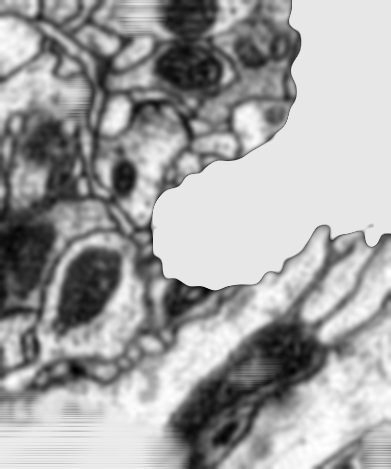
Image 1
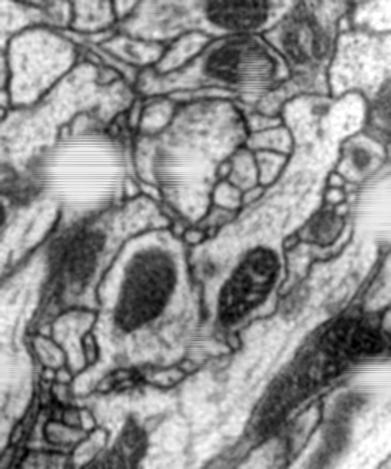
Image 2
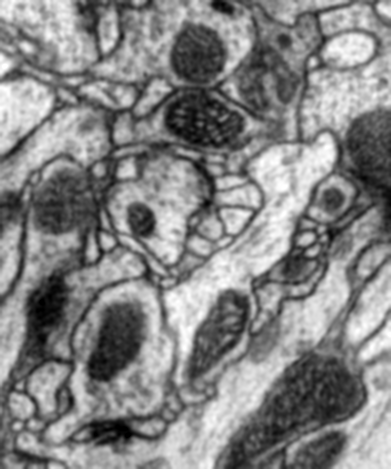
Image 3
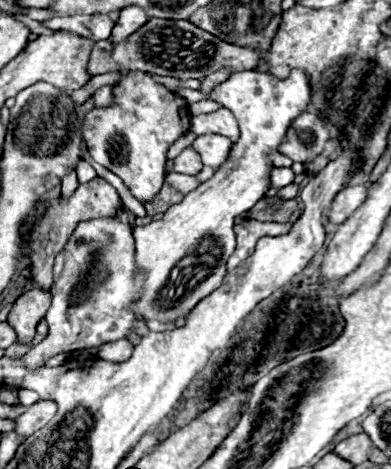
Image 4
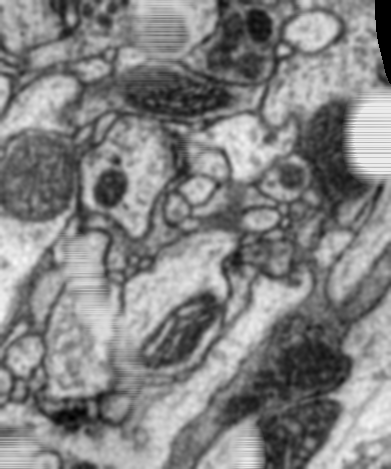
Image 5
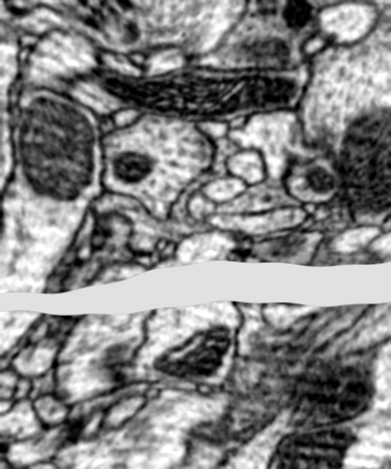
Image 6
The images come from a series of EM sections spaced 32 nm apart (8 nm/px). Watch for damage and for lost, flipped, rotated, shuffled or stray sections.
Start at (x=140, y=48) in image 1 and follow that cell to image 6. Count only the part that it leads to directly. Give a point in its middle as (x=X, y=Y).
(x=163, y=62)

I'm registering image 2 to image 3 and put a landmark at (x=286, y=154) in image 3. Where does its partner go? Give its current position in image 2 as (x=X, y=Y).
(x=314, y=105)

